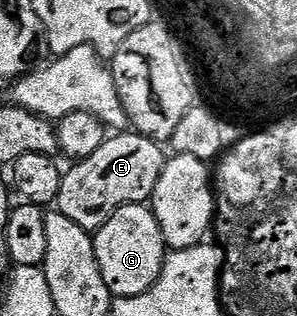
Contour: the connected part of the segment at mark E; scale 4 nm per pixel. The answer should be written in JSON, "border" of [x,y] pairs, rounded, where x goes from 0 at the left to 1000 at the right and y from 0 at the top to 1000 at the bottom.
{"border":[[[465,421],[377,424],[320,475],[303,497],[286,497],[236,519],[239,532],[212,541],[205,598],[192,611],[185,642],[192,665],[232,699],[259,699],[273,725],[327,734],[394,661],[451,642],[495,642],[508,614],[529,598],[529,573],[542,573],[549,525],[566,494],[525,443]]]}

